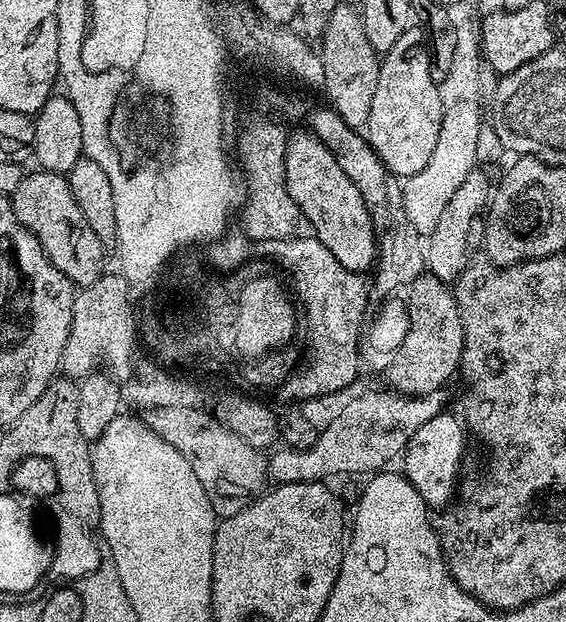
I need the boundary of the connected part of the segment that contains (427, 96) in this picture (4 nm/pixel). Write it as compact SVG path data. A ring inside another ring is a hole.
M410 25L402 33L402 37L398 37L398 41L394 41L394 45L390 45L388 51L383 52L380 61L380 72L378 73L378 89L374 89L374 101L370 105L370 117L368 118L368 125L366 128L366 143L376 150L376 155L399 177L407 177L418 173L418 169L423 169L426 161L430 161L430 153L434 153L434 145L438 145L438 137L442 129L442 101L440 100L440 88L432 81L432 56L430 54L429 44L426 42L426 35L419 26Z

